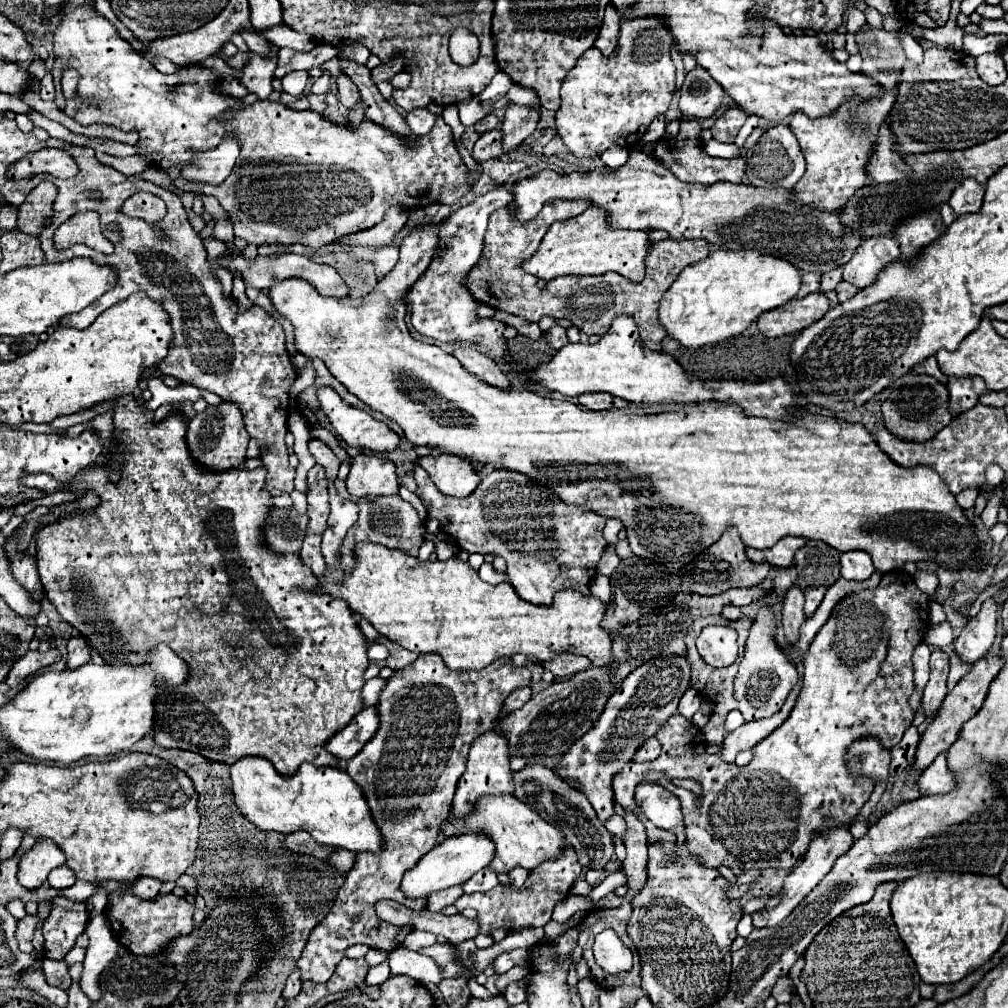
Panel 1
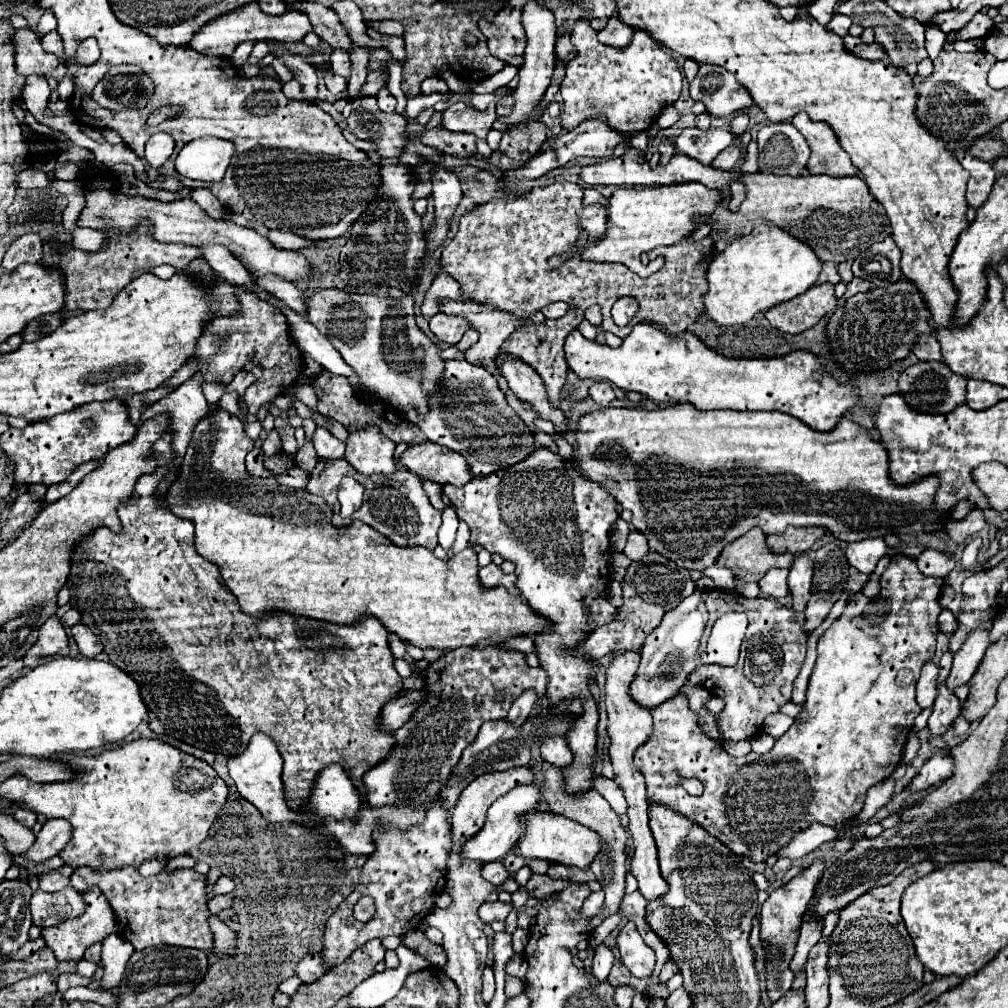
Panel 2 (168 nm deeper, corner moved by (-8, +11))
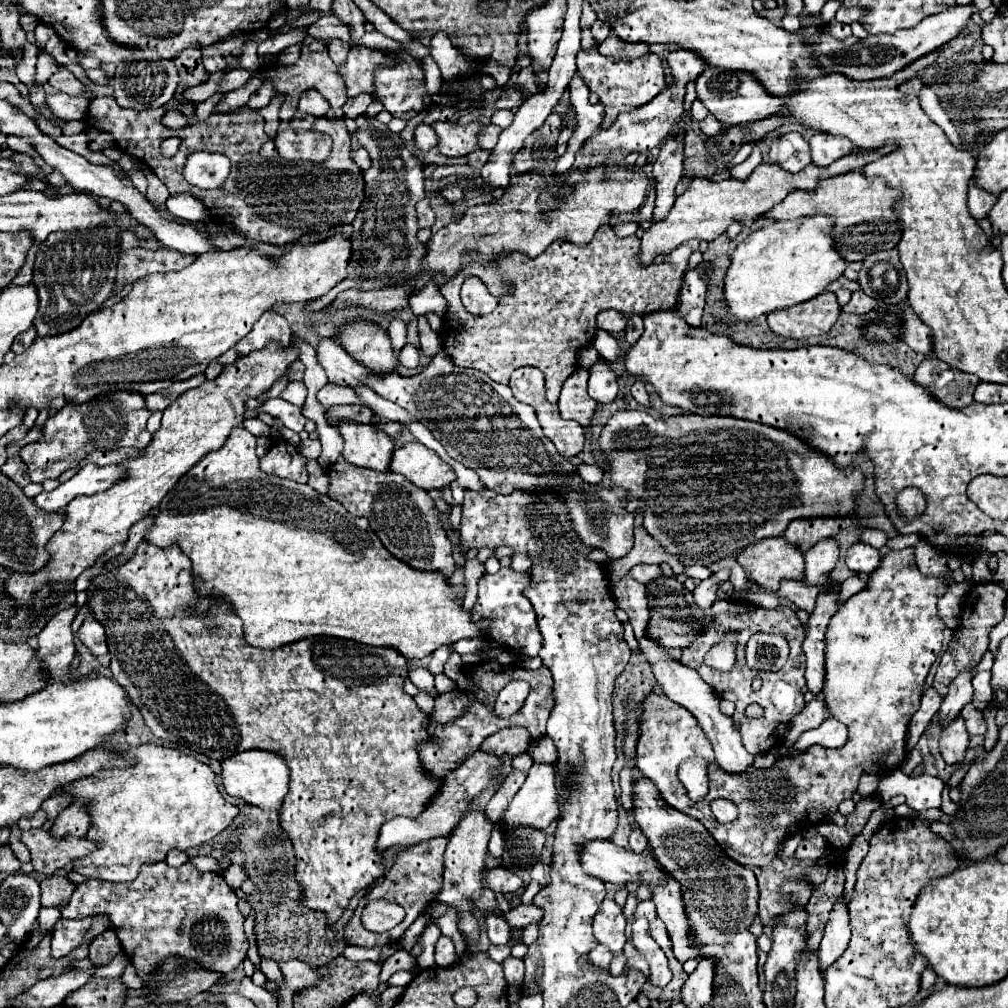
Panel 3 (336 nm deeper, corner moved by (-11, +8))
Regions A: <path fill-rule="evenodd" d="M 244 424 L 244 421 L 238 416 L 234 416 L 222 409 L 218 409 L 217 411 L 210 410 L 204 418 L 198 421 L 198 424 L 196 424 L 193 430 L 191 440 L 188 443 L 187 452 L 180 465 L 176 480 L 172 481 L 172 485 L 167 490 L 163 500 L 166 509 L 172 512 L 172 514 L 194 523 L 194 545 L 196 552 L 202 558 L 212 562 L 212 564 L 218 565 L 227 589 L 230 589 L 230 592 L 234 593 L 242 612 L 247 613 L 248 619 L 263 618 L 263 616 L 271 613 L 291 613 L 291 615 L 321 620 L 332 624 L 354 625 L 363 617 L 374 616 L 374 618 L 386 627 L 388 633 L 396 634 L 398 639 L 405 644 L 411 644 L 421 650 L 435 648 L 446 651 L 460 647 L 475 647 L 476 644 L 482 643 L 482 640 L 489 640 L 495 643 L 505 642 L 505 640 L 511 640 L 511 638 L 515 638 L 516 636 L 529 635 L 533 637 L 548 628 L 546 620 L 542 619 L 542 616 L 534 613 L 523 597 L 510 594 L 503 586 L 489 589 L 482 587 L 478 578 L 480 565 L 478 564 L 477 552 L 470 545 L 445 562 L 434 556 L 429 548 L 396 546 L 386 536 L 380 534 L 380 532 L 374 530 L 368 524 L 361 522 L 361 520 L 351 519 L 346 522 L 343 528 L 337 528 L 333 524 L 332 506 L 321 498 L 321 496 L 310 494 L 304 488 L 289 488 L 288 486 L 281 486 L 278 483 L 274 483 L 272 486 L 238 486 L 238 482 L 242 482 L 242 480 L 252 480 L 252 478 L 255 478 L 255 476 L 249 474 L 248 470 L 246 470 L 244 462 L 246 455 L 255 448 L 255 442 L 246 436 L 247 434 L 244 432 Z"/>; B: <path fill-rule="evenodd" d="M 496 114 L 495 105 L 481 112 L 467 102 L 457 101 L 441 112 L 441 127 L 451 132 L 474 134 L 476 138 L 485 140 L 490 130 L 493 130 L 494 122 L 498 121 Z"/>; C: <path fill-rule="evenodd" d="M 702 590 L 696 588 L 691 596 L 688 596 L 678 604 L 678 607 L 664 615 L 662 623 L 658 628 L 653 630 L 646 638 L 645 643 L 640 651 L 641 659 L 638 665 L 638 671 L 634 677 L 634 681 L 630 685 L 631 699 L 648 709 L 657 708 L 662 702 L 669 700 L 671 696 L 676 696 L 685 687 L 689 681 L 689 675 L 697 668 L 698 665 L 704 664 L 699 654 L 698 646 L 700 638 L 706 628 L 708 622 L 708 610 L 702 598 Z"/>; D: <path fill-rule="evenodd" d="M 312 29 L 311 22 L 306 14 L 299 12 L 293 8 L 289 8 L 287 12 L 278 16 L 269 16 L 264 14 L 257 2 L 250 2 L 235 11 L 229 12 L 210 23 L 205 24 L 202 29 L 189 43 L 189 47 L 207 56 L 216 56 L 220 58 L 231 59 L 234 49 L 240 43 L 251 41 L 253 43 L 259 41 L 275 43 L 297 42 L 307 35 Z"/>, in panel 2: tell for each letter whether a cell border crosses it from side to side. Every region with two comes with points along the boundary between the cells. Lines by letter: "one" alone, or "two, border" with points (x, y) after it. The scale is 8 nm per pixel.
A: one
B: one
C: one
D: one

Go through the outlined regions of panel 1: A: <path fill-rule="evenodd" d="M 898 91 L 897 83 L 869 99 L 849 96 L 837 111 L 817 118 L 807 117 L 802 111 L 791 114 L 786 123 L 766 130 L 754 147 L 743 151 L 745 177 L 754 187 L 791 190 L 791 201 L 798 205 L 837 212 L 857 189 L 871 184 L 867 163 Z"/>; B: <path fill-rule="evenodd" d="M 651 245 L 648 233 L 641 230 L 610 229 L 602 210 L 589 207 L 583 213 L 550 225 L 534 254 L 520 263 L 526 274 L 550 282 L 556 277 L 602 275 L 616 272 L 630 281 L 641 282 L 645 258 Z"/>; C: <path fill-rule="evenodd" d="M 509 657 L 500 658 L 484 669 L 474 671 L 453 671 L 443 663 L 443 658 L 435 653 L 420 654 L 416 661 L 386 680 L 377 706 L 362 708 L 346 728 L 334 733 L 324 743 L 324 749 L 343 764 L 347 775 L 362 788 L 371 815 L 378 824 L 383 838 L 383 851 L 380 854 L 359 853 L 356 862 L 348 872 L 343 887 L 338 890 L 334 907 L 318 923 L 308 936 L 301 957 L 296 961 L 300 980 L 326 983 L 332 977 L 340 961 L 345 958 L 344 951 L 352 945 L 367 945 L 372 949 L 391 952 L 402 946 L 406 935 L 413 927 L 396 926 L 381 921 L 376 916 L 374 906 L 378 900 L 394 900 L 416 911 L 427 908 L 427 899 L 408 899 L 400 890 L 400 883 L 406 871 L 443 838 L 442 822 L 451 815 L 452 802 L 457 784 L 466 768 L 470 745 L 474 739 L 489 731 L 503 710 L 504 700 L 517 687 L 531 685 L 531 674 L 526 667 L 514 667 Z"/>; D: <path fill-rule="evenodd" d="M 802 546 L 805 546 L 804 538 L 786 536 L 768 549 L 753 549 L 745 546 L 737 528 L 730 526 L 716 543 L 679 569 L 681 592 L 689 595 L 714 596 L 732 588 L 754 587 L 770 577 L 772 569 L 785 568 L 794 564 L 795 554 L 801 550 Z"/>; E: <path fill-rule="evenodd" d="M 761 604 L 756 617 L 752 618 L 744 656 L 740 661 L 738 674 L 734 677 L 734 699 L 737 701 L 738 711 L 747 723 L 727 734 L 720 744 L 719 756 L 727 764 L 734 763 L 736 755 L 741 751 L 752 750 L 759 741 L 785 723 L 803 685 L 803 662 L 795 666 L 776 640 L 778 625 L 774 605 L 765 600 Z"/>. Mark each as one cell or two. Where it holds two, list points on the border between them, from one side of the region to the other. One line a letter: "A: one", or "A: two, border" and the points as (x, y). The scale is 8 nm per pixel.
A: two, border (787, 121), (805, 162), (803, 174), (791, 189)
B: one
C: two, border (377, 706), (379, 724), (376, 732), (359, 751), (343, 764)
D: two, border (745, 546), (745, 554), (752, 561), (765, 561), (772, 568)
E: two, border (796, 666), (799, 678), (779, 709), (770, 716), (747, 722)

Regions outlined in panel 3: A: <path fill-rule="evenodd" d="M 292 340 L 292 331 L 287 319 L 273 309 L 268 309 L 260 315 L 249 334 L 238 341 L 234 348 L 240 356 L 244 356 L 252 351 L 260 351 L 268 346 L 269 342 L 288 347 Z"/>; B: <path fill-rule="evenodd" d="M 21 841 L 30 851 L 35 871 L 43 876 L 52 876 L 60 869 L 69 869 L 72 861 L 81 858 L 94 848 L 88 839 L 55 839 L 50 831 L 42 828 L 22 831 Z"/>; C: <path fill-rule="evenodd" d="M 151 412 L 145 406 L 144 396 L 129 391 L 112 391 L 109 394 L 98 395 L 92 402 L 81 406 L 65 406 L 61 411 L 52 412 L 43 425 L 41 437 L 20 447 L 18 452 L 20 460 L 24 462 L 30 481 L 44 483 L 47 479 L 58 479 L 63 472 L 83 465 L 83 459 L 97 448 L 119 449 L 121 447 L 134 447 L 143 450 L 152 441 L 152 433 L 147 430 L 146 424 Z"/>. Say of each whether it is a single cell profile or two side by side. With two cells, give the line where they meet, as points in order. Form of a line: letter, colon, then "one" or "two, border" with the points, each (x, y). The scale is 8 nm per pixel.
A: one
B: one
C: one

